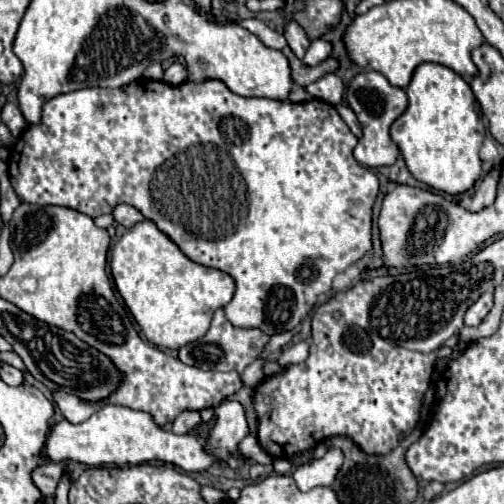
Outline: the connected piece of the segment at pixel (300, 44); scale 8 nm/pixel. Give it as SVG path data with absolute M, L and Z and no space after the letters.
M289 21L289 23L285 25L285 39L287 39L291 51L293 51L299 59L303 59L307 47L309 47L309 39L307 39L305 31L303 31L295 21Z

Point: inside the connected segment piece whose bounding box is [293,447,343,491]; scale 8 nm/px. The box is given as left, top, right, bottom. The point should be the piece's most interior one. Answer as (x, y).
(318, 472)

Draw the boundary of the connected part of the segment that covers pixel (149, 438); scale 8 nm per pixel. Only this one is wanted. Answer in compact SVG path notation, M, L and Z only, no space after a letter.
M105 405L101 411L93 413L83 423L69 423L67 419L61 419L57 423L51 423L51 429L45 439L45 457L51 463L59 461L79 461L89 467L99 465L139 465L147 461L163 461L173 463L175 467L183 471L205 471L209 465L215 463L215 459L203 451L199 445L199 439L193 433L175 435L173 431L167 431L159 427L153 417L145 411L135 411L125 405Z

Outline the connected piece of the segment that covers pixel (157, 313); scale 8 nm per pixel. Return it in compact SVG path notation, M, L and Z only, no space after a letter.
M147 219L131 227L115 243L111 251L111 275L145 337L165 349L181 349L201 339L209 329L213 311L225 307L235 293L235 283L229 275L187 259L181 249Z

